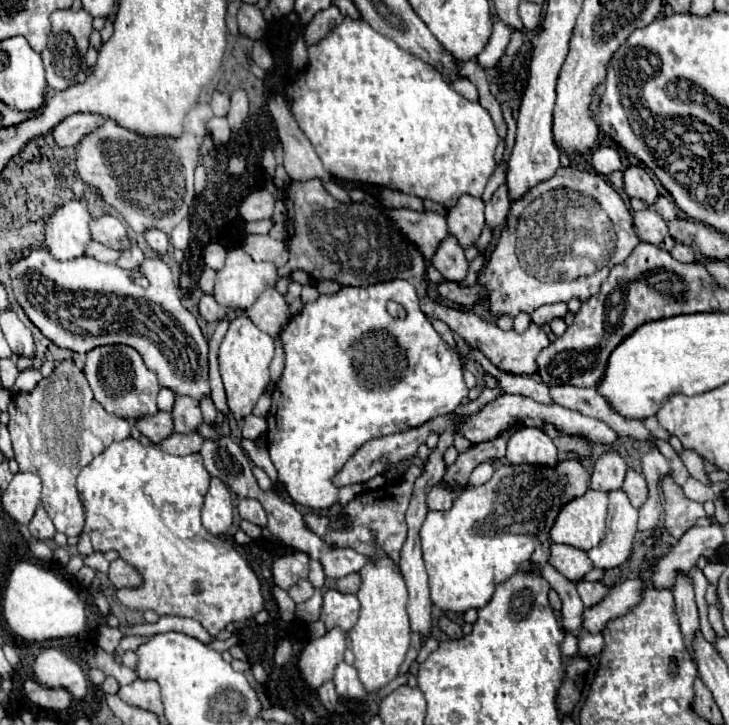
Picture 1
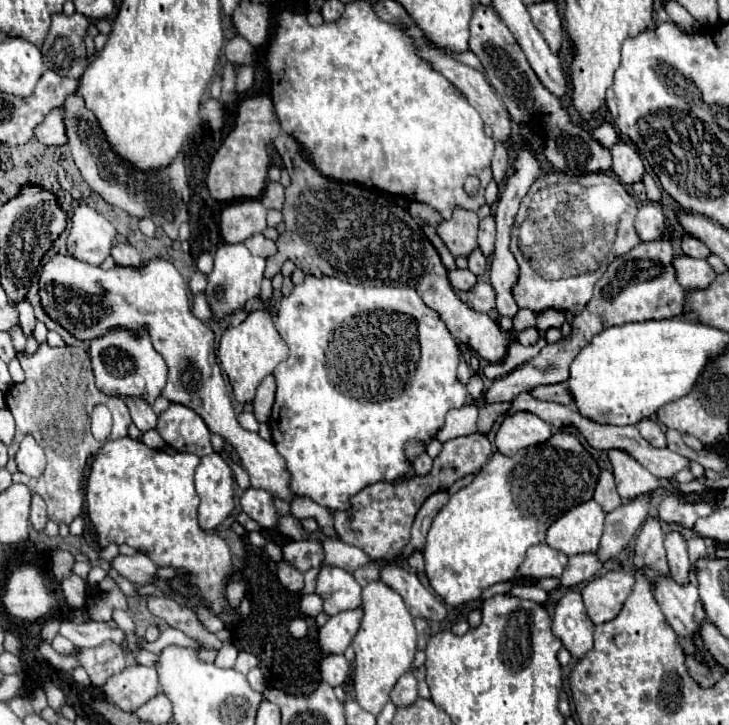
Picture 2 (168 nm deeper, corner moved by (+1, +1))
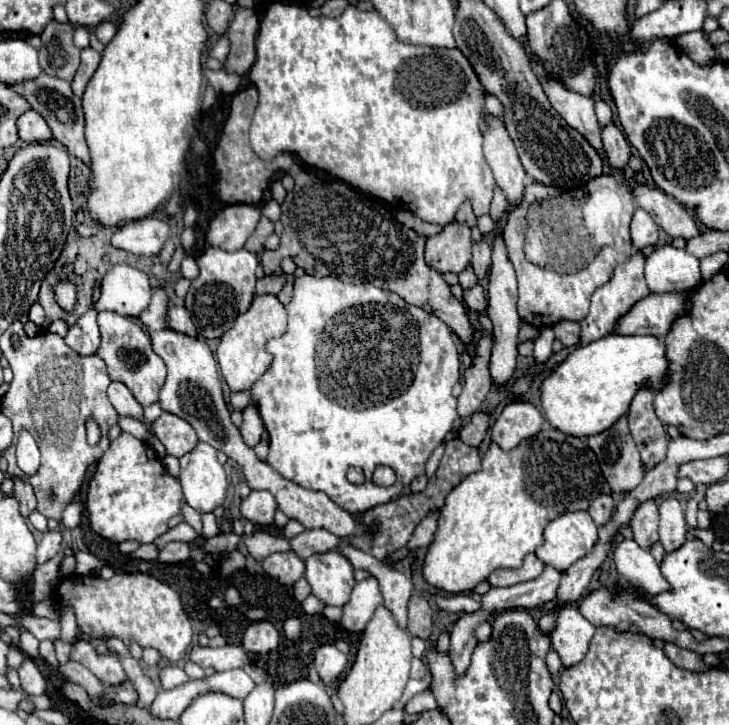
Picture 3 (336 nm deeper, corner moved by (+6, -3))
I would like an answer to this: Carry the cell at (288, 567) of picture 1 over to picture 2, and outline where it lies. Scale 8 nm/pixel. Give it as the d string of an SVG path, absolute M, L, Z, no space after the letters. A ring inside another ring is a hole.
M315 539L289 541L283 547L283 559L291 561L299 571L307 571L311 567L319 567L323 563L323 545Z

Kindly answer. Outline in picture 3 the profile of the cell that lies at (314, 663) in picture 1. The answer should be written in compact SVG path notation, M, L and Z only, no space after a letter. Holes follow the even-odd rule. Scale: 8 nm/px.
M374 577L364 579L360 583L356 583L350 601L342 607L342 619L340 619L340 627L346 633L360 633L366 623L370 621L374 609L378 605L382 605L382 595L378 591L378 581Z

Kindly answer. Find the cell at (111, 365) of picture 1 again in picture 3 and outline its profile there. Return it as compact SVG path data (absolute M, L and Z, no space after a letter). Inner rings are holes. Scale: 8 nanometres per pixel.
M112 311L98 313L98 327L100 327L102 341L100 341L96 355L106 363L108 377L112 381L122 381L132 391L132 395L136 397L136 401L142 407L156 403L158 393L160 393L164 379L166 379L166 365L152 351L150 339L144 333L144 329L132 317L122 317Z

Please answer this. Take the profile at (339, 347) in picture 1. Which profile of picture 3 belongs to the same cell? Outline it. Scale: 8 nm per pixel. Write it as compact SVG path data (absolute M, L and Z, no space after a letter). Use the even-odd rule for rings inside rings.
M302 275L302 277L294 279L294 295L292 295L292 301L286 305L286 313L288 313L288 331L280 339L268 341L268 351L274 355L274 361L272 361L270 369L250 389L250 397L254 403L258 403L260 417L264 421L268 435L270 435L270 453L268 453L266 461L284 479L294 481L304 489L310 487L312 491L326 493L336 505L340 505L342 509L346 509L352 515L364 513L376 505L392 501L394 497L398 497L402 493L404 487L408 487L412 483L414 477L424 473L426 459L430 457L434 447L440 441L444 441L446 433L452 429L452 425L458 417L458 413L456 413L458 399L452 395L452 387L460 379L460 359L458 359L456 345L452 341L452 331L434 313L426 313L424 309L408 305L400 295L396 295L392 291L386 291L386 289L370 285L370 283L362 283L362 285L342 283L336 277L322 277L320 279L320 277ZM378 465L388 465L396 471L396 483L392 487L378 487L372 483L372 473ZM348 467L360 467L366 475L366 481L362 485L346 483L346 469Z

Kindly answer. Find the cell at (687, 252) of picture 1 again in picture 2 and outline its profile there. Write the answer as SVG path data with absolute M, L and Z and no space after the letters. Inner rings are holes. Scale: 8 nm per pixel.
M685 237L683 243L681 243L681 249L683 249L685 255L695 257L695 259L705 259L705 257L709 257L707 245L703 245L703 243L701 243L699 239L695 239L695 237Z

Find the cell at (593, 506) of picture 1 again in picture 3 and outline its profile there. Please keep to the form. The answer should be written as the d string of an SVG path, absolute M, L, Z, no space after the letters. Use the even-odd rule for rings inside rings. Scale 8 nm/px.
M588 511L564 513L550 521L544 531L544 545L536 549L536 555L546 565L566 571L594 547L596 539L598 527Z

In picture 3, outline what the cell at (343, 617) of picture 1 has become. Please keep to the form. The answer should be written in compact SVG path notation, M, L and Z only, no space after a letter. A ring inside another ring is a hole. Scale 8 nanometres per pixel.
M338 551L316 553L306 561L306 579L312 587L312 595L324 605L344 607L350 601L350 593L356 585L354 569L350 561Z

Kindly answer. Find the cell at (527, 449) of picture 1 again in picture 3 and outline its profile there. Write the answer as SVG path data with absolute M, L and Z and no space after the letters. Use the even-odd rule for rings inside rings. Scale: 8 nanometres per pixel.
M512 401L492 425L492 443L502 451L512 451L522 439L534 437L544 427L544 417L528 401Z

